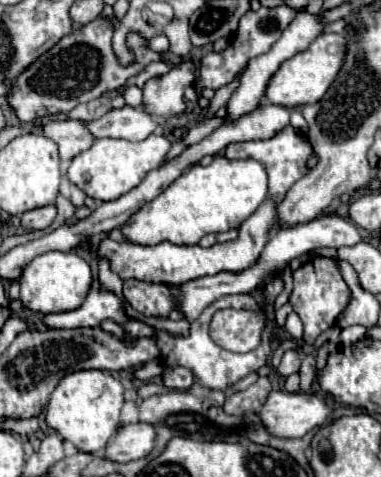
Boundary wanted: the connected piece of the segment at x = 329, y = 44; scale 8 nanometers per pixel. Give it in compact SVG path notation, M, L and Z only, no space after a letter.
M322 33L304 53L298 53L296 57L284 61L284 65L274 73L272 81L268 83L266 99L282 107L300 107L320 101L320 97L324 97L326 89L334 83L336 75L340 73L346 53L348 53L348 41L344 35Z

